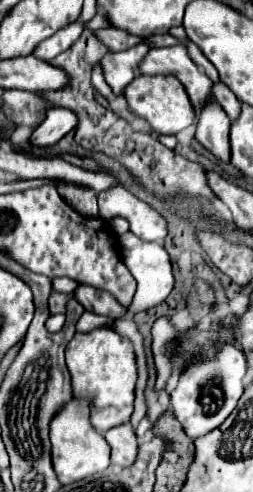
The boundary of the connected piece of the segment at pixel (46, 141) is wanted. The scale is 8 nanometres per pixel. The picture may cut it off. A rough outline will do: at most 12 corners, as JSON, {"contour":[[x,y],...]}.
{"contour":[[50,108],[30,144],[54,146],[76,126],[76,114]]}

